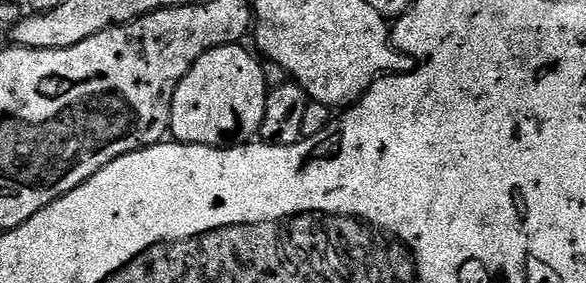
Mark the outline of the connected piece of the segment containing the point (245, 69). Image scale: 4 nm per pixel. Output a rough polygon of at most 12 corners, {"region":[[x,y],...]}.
{"region":[[235,44],[180,80],[170,134],[187,146],[261,131],[262,62]]}

